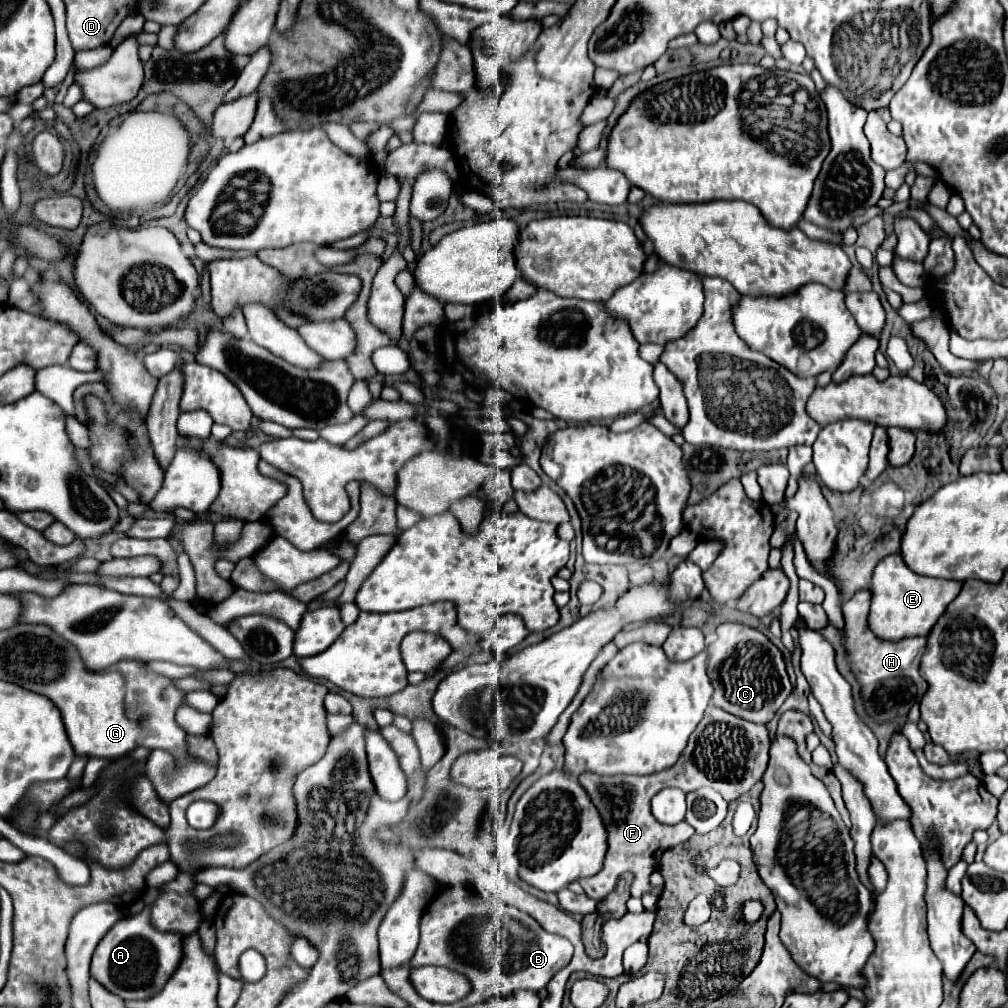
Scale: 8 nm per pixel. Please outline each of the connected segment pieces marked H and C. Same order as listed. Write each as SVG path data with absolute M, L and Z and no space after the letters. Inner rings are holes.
M861 589L847 603L843 603L845 649L849 653L851 671L855 673L863 689L863 699L865 707L869 709L869 715L881 721L889 721L895 717L905 717L913 701L919 701L921 695L927 691L927 683L919 675L919 663L927 647L927 637L905 637L899 641L887 641L877 637L867 623L869 605L871 605L869 589Z
M723 623L717 627L717 641L707 647L709 677L715 687L713 703L727 713L767 723L791 693L791 681L781 651L757 629L743 623ZM753 667L753 673L751 673Z

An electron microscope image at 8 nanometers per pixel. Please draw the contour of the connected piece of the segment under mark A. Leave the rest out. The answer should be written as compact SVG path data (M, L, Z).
M145 907L141 913L119 919L109 933L99 941L93 959L91 959L91 977L99 981L107 991L121 999L147 999L163 989L171 973L179 967L179 933L155 933L147 921L151 907Z

